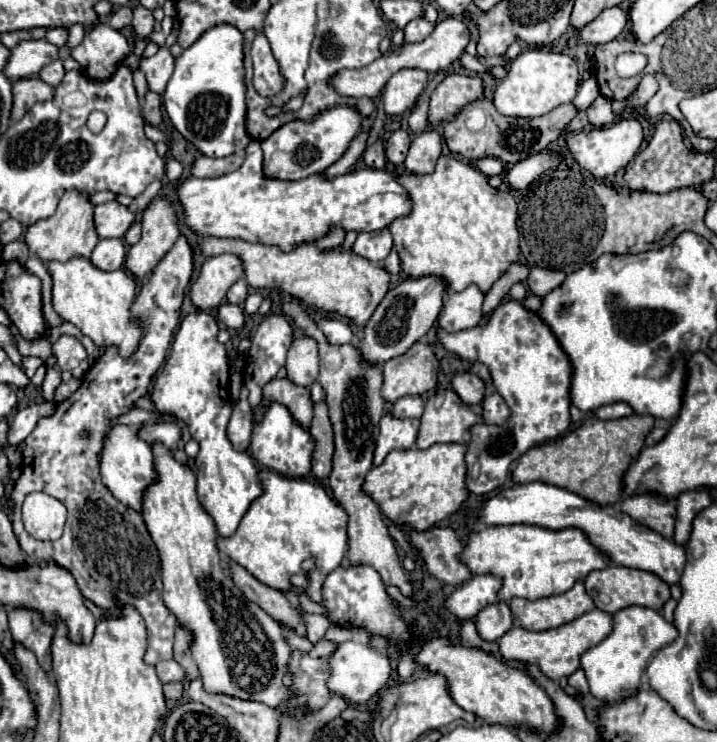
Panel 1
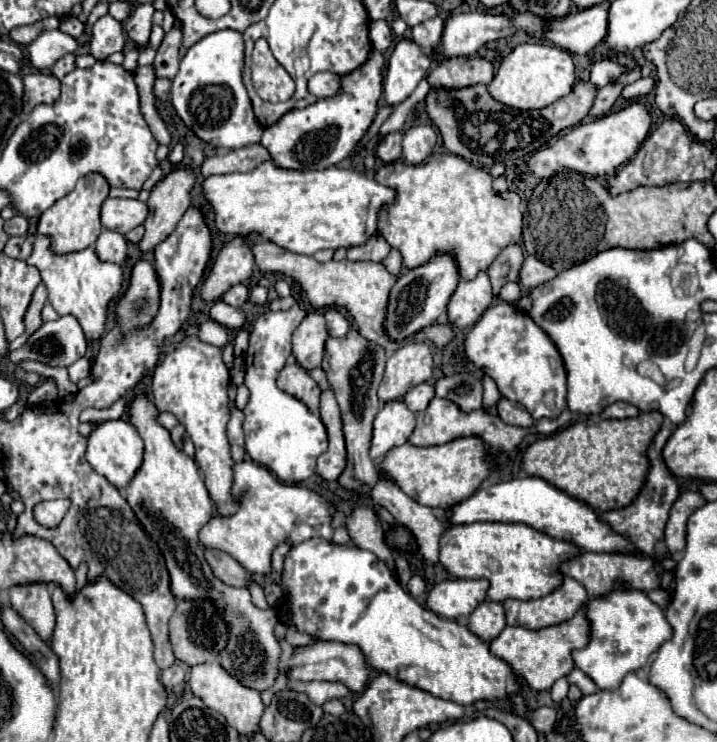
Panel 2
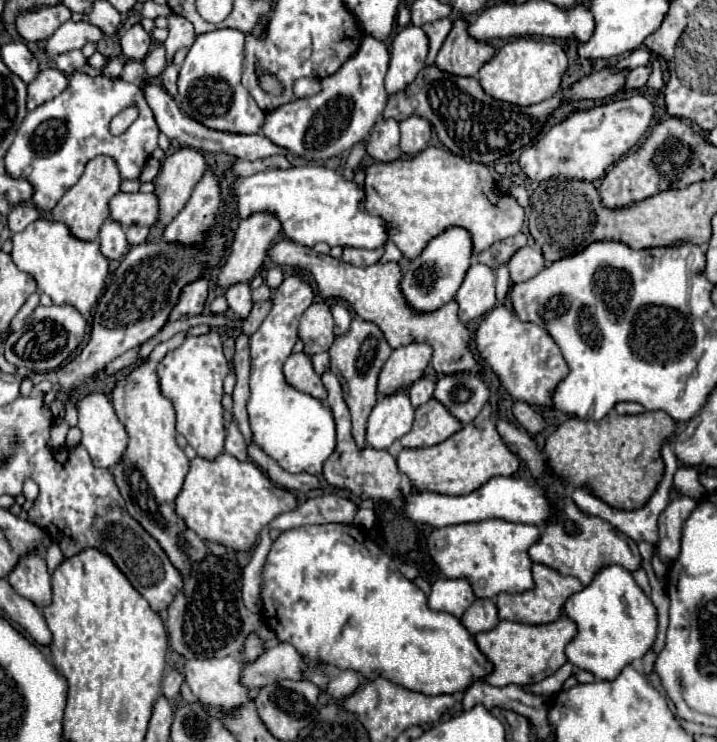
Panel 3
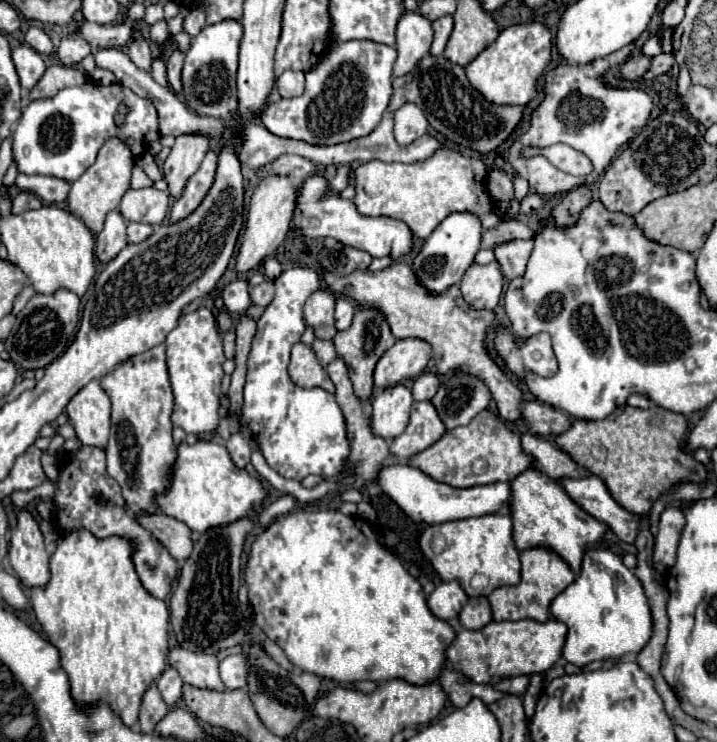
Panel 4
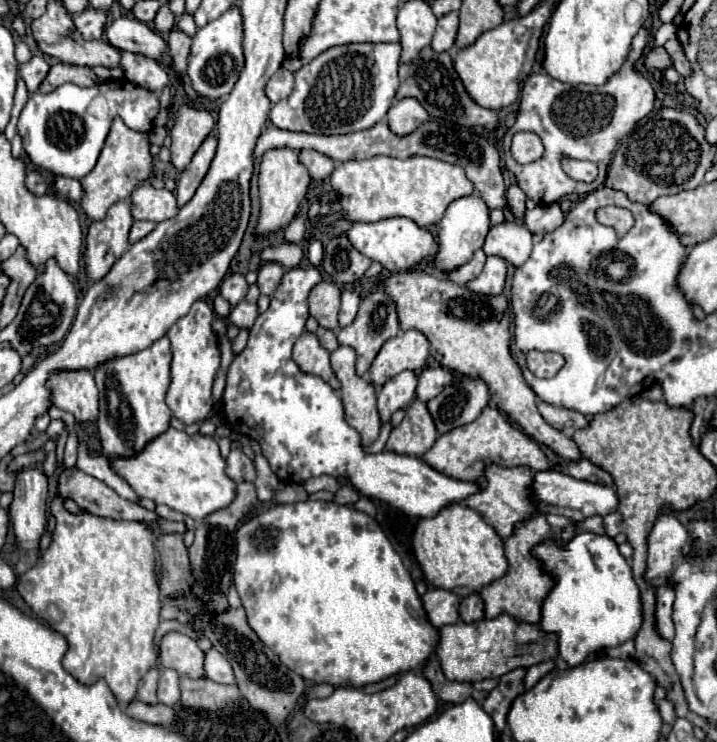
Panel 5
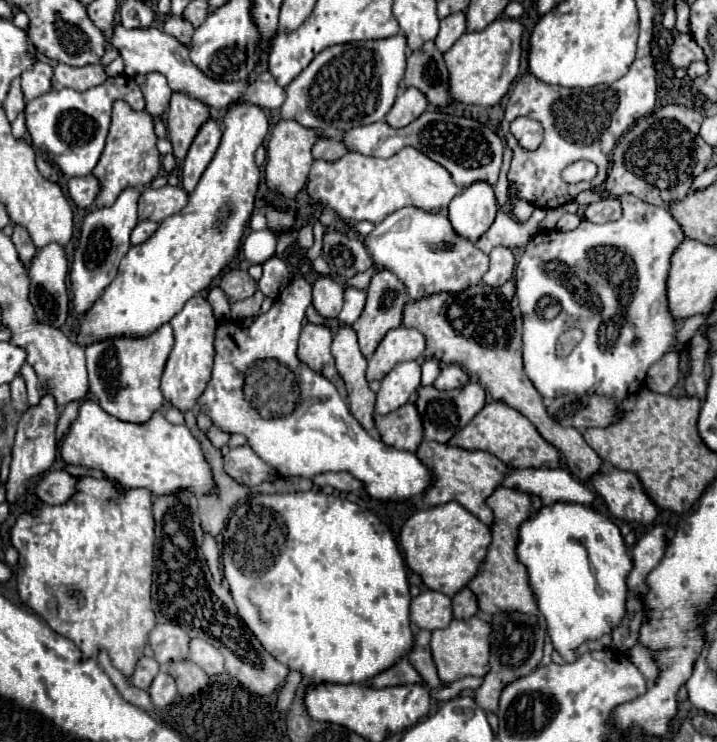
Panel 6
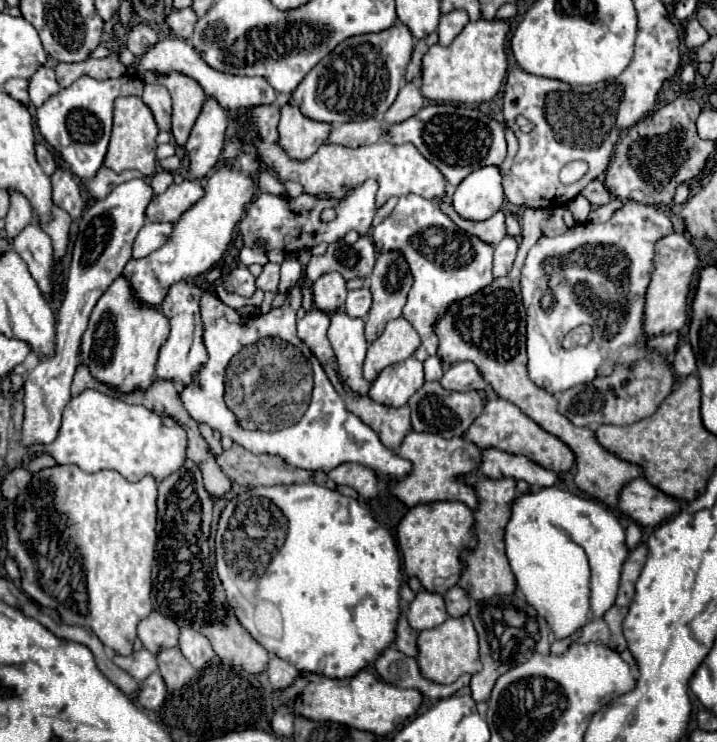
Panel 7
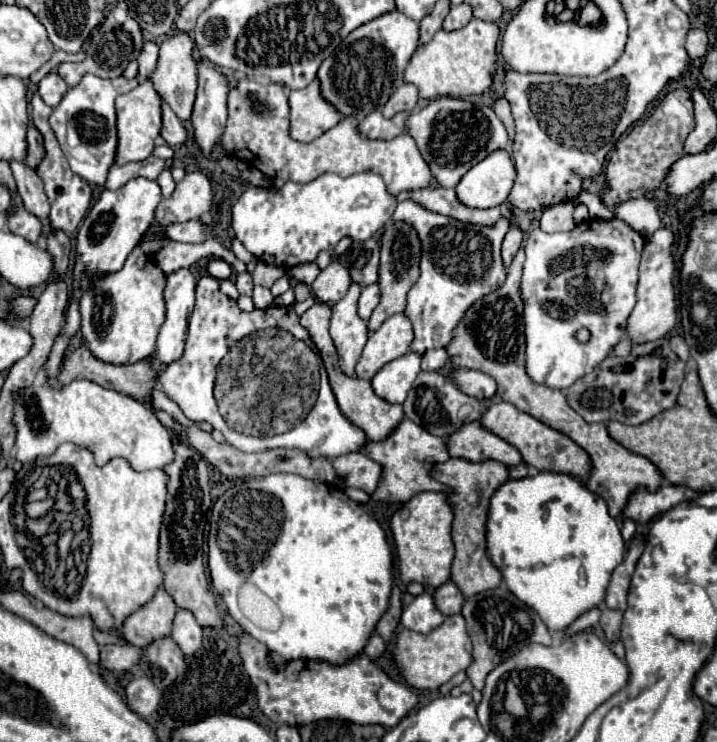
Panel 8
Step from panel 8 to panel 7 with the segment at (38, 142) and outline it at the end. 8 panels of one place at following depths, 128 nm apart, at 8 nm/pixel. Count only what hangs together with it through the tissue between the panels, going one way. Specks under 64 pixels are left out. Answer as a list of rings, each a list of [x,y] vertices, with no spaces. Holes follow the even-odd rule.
[[[36,144],[36,156],[38,156],[38,162],[40,162],[42,170],[44,170],[48,176],[52,176],[54,170],[56,170],[56,162],[54,162],[50,150],[48,150],[44,144]]]

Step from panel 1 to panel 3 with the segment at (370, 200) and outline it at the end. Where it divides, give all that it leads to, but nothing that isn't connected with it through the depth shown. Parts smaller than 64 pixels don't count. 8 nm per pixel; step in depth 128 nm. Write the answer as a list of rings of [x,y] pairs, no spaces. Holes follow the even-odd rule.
[[[292,166],[292,168],[276,168],[264,170],[248,178],[236,178],[232,186],[236,198],[236,214],[238,218],[248,218],[258,212],[270,212],[280,220],[282,234],[286,234],[292,242],[314,248],[318,242],[326,242],[328,246],[350,246],[350,248],[380,248],[386,244],[386,224],[378,216],[372,216],[364,210],[364,188],[358,186],[354,180],[346,180],[338,170],[326,166]]]

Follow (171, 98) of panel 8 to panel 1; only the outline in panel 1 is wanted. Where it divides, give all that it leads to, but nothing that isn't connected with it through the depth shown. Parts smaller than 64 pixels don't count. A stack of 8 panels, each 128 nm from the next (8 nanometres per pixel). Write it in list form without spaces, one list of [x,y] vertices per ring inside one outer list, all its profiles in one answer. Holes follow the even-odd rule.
[[[154,200],[142,218],[142,238],[130,246],[126,256],[126,268],[136,276],[144,278],[150,274],[164,254],[178,240],[178,220],[166,200]]]

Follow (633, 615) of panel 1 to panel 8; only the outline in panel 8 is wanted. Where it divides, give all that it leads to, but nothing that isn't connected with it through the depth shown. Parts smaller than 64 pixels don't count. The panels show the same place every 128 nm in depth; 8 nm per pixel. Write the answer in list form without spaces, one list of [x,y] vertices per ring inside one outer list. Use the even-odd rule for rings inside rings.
[[[542,472],[522,480],[510,480],[498,488],[490,502],[486,538],[488,556],[502,572],[508,588],[536,610],[552,632],[568,628],[580,614],[604,602],[610,576],[624,558],[624,540],[616,520],[608,514],[606,502],[568,474]]]

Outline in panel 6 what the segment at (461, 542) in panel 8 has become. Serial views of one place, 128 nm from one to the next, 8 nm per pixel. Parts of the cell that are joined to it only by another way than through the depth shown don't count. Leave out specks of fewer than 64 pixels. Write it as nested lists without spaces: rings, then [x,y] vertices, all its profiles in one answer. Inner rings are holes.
[[[498,488],[490,498],[488,506],[494,512],[494,524],[492,528],[492,544],[488,550],[486,560],[480,566],[480,574],[468,584],[468,588],[476,594],[480,610],[484,614],[498,614],[498,612],[522,612],[522,614],[534,614],[540,616],[534,592],[528,582],[526,566],[516,558],[516,546],[518,546],[518,528],[522,522],[526,522],[532,516],[532,502],[530,496],[524,492]]]

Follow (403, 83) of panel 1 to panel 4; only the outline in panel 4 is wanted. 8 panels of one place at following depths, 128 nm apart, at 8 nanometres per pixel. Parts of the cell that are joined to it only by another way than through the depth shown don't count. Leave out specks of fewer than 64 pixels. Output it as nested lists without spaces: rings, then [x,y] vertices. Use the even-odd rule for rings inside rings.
[[[404,12],[396,26],[398,58],[394,64],[394,76],[406,76],[416,64],[430,52],[432,22],[424,20],[418,12]]]

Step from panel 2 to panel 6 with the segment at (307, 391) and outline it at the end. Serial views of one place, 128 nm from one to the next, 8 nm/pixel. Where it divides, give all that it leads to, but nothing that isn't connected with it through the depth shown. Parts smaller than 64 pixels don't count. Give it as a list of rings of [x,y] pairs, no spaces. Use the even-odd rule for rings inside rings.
[[[308,322],[302,328],[300,340],[298,340],[298,360],[304,362],[310,370],[328,378],[336,386],[338,394],[346,398],[346,386],[336,372],[334,358],[330,354],[330,344],[332,344],[332,332],[326,326],[316,326]]]

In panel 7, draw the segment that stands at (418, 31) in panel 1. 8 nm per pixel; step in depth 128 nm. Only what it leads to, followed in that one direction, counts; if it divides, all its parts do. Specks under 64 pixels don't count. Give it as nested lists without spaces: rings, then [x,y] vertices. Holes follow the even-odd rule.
[[[464,10],[442,14],[440,16],[440,26],[438,26],[440,46],[450,46],[452,40],[462,32],[462,28],[466,24],[468,24],[468,12],[464,12]]]

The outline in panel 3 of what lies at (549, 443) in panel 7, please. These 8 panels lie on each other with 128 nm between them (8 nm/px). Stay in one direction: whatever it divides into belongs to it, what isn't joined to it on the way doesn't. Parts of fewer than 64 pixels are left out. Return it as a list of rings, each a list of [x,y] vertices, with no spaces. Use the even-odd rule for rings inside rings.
[[[488,414],[478,416],[472,424],[466,424],[460,432],[436,446],[402,448],[396,464],[398,470],[408,476],[414,490],[448,496],[470,494],[494,476],[512,476],[520,466],[518,458],[508,450],[504,440],[500,440],[500,434]]]

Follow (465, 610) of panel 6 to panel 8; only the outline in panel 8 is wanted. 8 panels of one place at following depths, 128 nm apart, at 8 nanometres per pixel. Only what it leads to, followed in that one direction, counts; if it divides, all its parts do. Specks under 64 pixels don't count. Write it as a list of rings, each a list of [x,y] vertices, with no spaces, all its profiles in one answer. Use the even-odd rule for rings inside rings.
[[[446,582],[444,586],[436,588],[434,600],[444,616],[454,616],[454,614],[460,614],[460,610],[462,610],[464,594],[456,588],[454,582]]]

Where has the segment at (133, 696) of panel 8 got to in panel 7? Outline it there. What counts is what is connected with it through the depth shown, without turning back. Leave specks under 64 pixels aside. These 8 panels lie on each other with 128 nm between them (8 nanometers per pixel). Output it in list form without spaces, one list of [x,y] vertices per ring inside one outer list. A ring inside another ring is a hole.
[[[154,672],[152,676],[148,676],[148,680],[144,680],[140,684],[140,692],[138,692],[138,702],[146,708],[146,710],[154,710],[164,702],[164,680],[158,672]]]

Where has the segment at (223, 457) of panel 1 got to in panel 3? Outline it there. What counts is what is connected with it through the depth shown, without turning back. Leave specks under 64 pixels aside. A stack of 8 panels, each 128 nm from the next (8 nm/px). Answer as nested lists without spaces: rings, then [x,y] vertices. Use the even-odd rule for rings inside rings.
[[[218,332],[206,336],[190,336],[186,342],[168,352],[158,364],[158,382],[162,394],[172,402],[176,412],[176,432],[182,434],[188,444],[196,450],[200,458],[214,460],[224,452],[224,418],[222,418],[222,396],[224,396],[224,378],[230,368],[222,354],[222,338]]]

